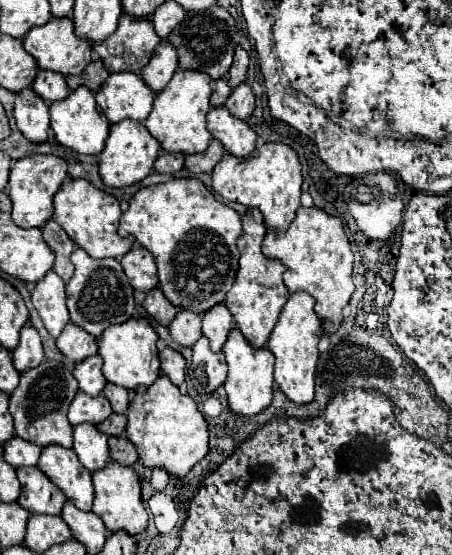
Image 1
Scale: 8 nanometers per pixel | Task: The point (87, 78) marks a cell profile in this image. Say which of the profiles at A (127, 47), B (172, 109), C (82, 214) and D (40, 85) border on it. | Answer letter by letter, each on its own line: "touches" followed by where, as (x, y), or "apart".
A: touches (103, 66)
B: apart
C: apart
D: touches (67, 84)

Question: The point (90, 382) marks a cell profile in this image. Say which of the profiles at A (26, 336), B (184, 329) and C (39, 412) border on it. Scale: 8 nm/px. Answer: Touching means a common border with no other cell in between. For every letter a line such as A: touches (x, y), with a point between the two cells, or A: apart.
A: apart
B: apart
C: touches (75, 379)

